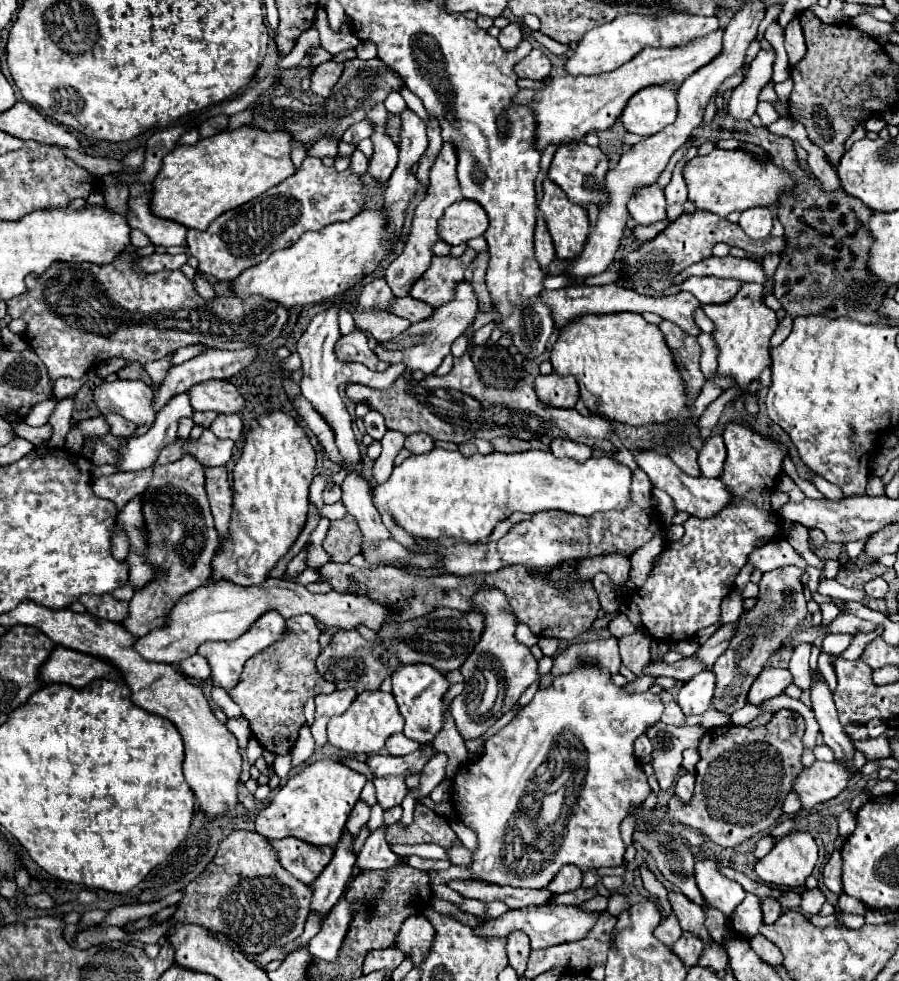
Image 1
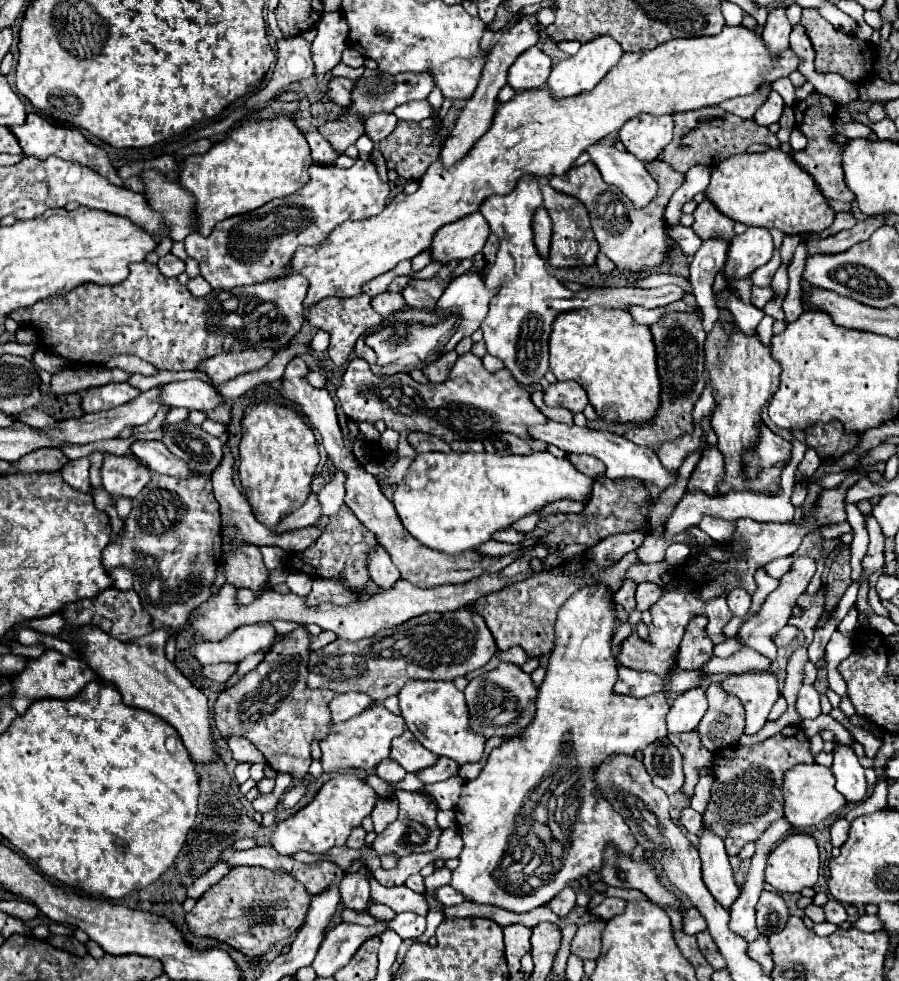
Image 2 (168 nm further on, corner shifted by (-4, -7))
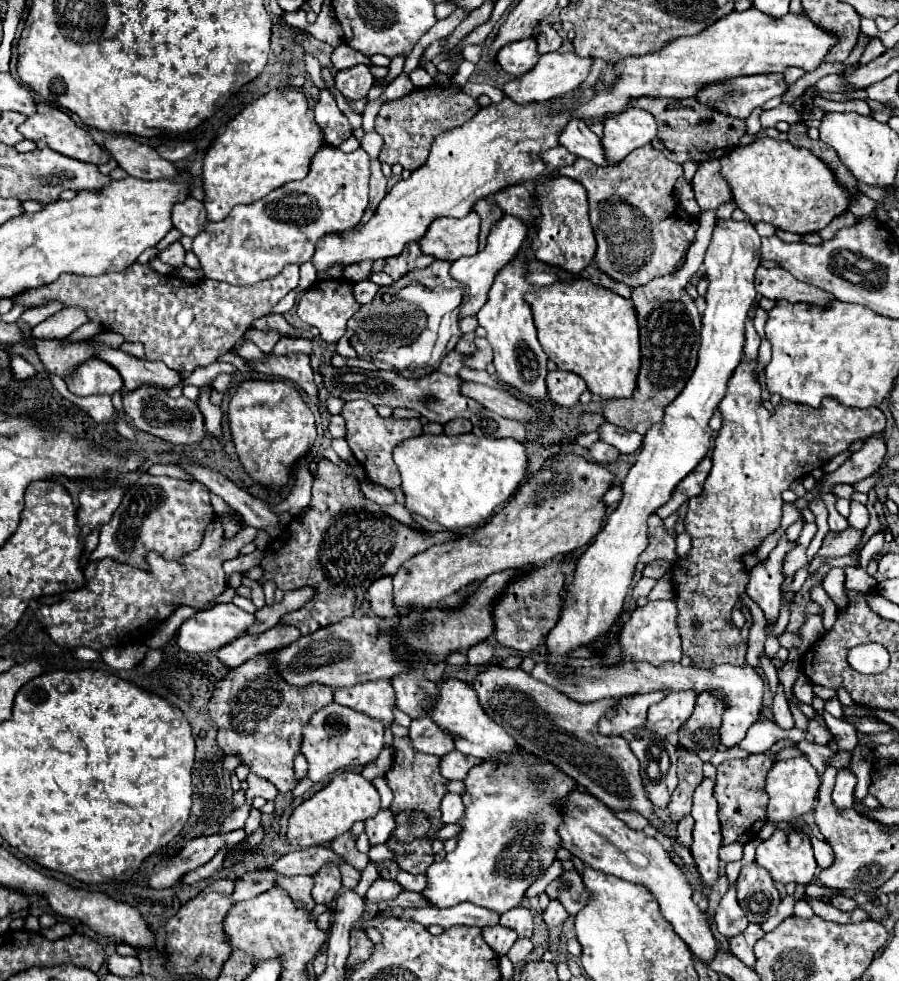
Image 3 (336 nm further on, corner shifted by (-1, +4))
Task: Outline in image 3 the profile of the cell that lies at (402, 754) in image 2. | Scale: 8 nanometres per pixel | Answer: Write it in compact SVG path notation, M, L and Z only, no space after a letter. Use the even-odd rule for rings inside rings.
M432 719L412 721L408 739L418 751L432 753L432 755L438 755L438 757L444 757L444 753L450 753L454 749L450 733L440 729Z

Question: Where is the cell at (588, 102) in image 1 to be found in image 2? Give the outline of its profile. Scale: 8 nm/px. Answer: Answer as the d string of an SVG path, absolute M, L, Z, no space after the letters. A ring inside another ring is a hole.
M725 26L723 32L717 36L679 38L659 44L657 48L647 52L625 54L621 62L593 90L581 92L577 96L555 100L555 96L551 96L545 88L519 92L515 98L499 104L491 128L481 136L481 140L477 140L475 148L471 148L471 152L463 160L453 164L449 170L443 168L441 160L433 162L429 170L423 174L423 178L419 180L419 190L415 194L409 196L397 194L391 200L391 204L385 206L383 212L379 212L377 216L341 224L339 228L335 228L335 232L331 232L331 236L323 244L317 244L315 248L297 248L295 256L291 258L291 272L285 272L285 276L301 274L303 278L309 280L307 298L303 302L307 308L315 306L319 300L329 296L339 296L339 298L359 296L361 286L365 282L377 278L383 272L393 270L401 260L413 258L419 252L427 250L431 246L433 234L441 226L455 222L471 212L477 212L479 204L493 194L511 192L517 180L525 174L551 176L551 174L567 172L575 164L575 158L579 158L589 146L597 144L601 138L609 136L611 132L617 132L629 118L639 116L641 112L677 114L677 112L697 110L703 106L717 106L727 98L747 96L755 92L765 80L775 82L781 76L789 76L789 72L797 70L799 62L801 60L791 50L785 50L781 58L775 62L765 50L763 38L757 36L753 30L747 30L745 26L735 26L735 28Z

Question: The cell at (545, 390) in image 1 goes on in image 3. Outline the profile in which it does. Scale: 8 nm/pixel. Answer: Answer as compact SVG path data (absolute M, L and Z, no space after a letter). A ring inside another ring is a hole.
M558 369L548 373L546 385L548 385L550 401L554 401L562 407L576 405L580 395L586 391L586 383L582 377L568 373L568 371L558 371Z

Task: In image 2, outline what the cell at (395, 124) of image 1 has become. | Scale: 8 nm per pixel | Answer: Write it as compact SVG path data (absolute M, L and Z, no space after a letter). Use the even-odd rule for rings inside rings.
M397 122L395 130L379 142L379 150L383 152L389 170L395 170L401 178L407 180L419 180L425 174L425 170L439 158L441 144L437 132L425 130L417 122Z

